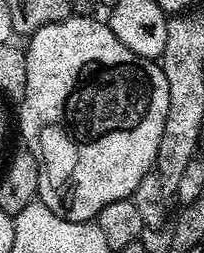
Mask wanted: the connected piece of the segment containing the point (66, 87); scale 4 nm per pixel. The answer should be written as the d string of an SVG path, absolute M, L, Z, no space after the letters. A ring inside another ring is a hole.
M71 16L62 22L53 22L29 35L30 46L25 47L28 64L28 88L24 100L20 103L22 110L18 114L18 126L26 137L25 145L38 160L38 198L56 216L67 218L69 222L88 222L97 219L98 213L105 206L121 198L130 198L138 185L155 169L158 160L158 145L164 132L164 120L168 116L168 80L157 61L142 58L132 52L110 30L105 21L97 22L94 16Z

